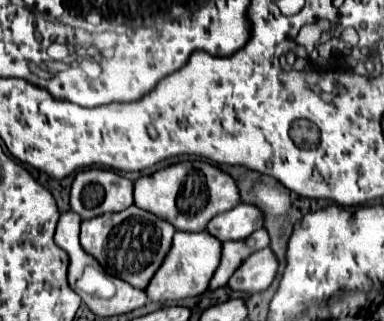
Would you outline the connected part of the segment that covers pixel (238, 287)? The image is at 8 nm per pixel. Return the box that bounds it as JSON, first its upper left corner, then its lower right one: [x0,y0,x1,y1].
[228,247,278,293]

